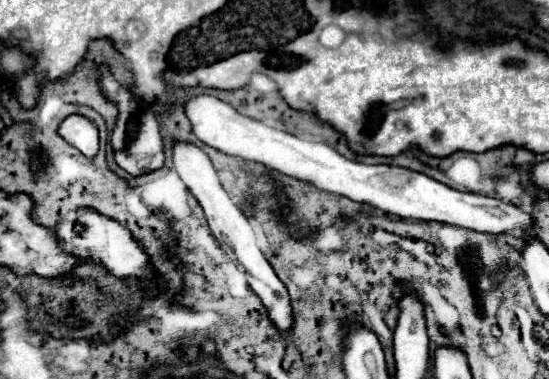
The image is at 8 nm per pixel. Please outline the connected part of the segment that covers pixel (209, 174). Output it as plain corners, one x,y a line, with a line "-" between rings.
174,140
172,146
172,160
174,160
174,170
178,172
178,176
182,178
182,182
188,186
188,190
192,192
192,196
198,200
198,204
202,206
208,226
212,230
212,234
216,236
216,240
224,246
224,250
228,252
228,256
232,258
232,262
236,264
236,268
246,276
250,288
262,298
262,304
266,306
272,322
280,328
280,330
288,330
292,328
292,308
290,308
290,296
284,288
284,284
278,280
278,276
274,274
272,266
268,264
268,260
264,258
260,246
258,246
258,238
256,232
248,220
248,216
244,216
244,212
234,204
234,200
228,196
228,192
222,188
220,180
218,180
218,172
214,170
210,158
192,142
180,142

